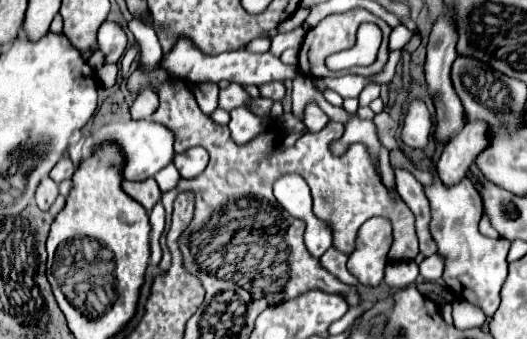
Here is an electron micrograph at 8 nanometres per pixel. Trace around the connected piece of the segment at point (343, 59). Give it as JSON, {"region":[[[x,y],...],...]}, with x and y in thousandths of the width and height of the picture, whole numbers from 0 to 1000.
{"region":[[[689,68],[677,88],[674,142],[632,159],[620,177],[620,195],[636,212],[670,195],[700,195],[715,165],[723,121],[721,83],[708,68]]]}

